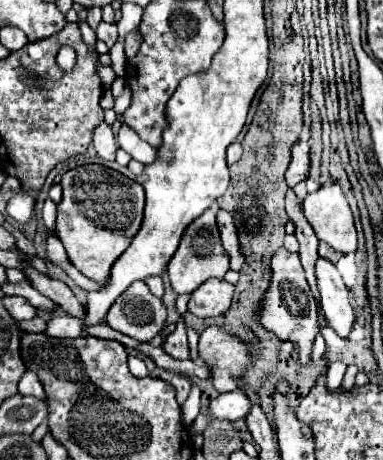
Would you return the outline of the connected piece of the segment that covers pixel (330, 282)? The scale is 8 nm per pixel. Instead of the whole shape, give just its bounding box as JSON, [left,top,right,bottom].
[314,256,354,338]

